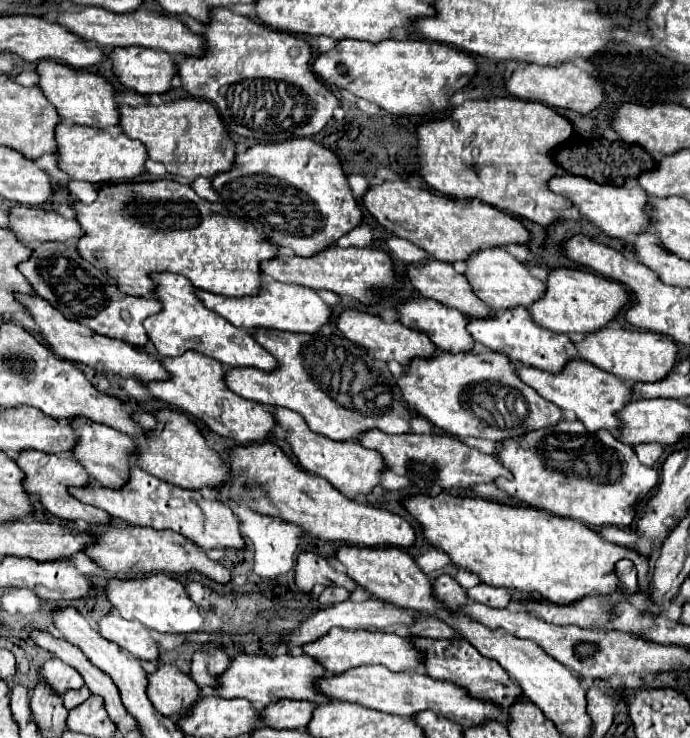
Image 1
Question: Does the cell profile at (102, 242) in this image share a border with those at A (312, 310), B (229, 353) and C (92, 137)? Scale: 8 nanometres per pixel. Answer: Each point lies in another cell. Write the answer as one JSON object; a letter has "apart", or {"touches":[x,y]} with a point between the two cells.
{"A":{"touches":[233,296]},"B":{"touches":[172,273]},"C":{"touches":[117,182]}}

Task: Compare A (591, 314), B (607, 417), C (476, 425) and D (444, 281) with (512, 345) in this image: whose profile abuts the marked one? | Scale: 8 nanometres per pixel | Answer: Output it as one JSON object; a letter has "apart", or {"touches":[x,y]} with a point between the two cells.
{"A":{"touches":[545,327]},"B":{"touches":[543,369]},"C":{"touches":[506,355]},"D":{"touches":[481,318]}}

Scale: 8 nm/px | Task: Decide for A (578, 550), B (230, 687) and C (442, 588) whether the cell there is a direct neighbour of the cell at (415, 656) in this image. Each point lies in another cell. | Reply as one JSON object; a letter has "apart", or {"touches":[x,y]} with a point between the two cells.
{"A":"apart","B":{"touches":[316,661]},"C":"apart"}

